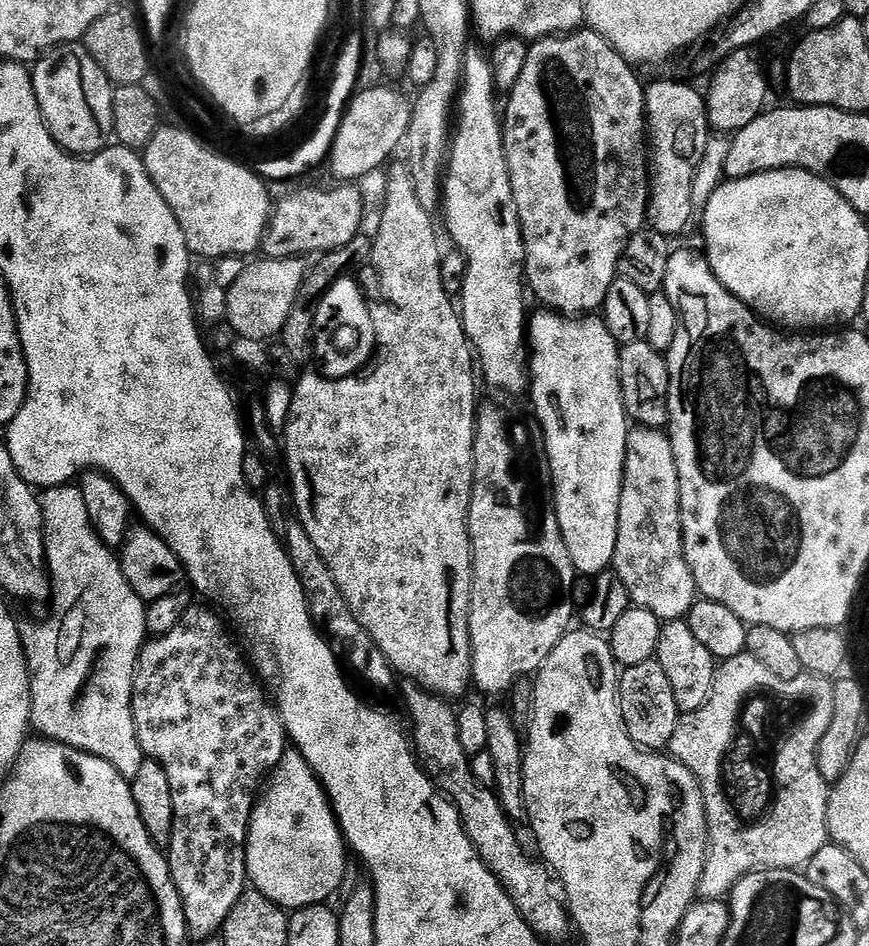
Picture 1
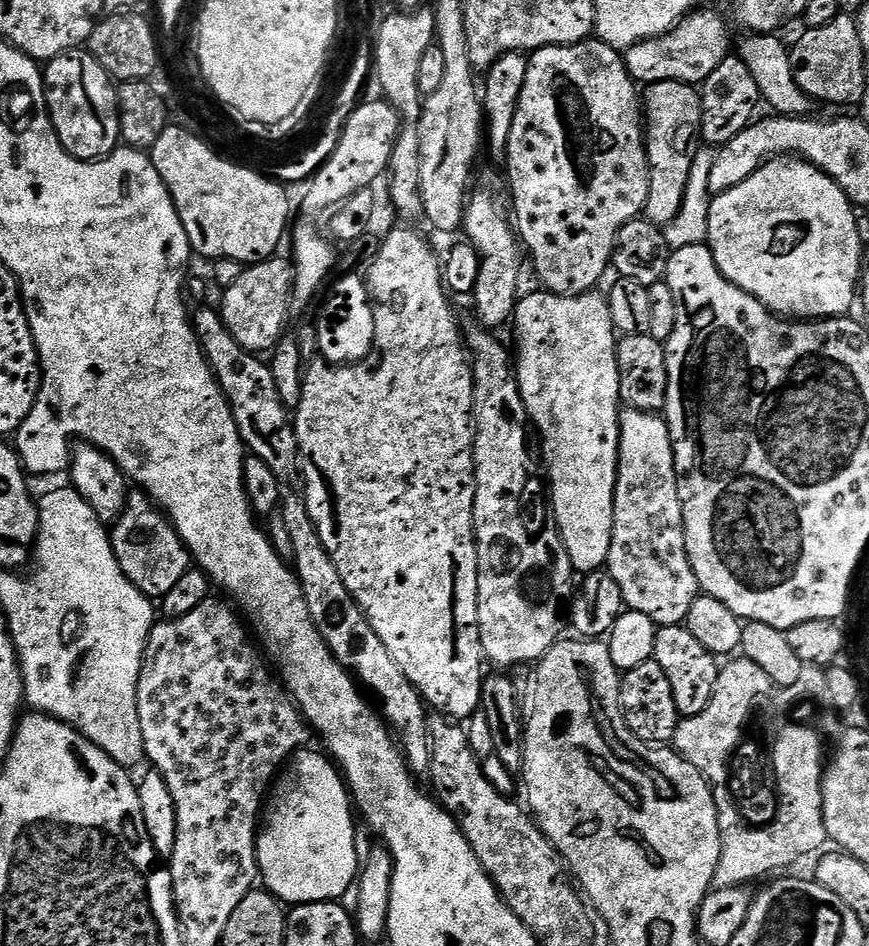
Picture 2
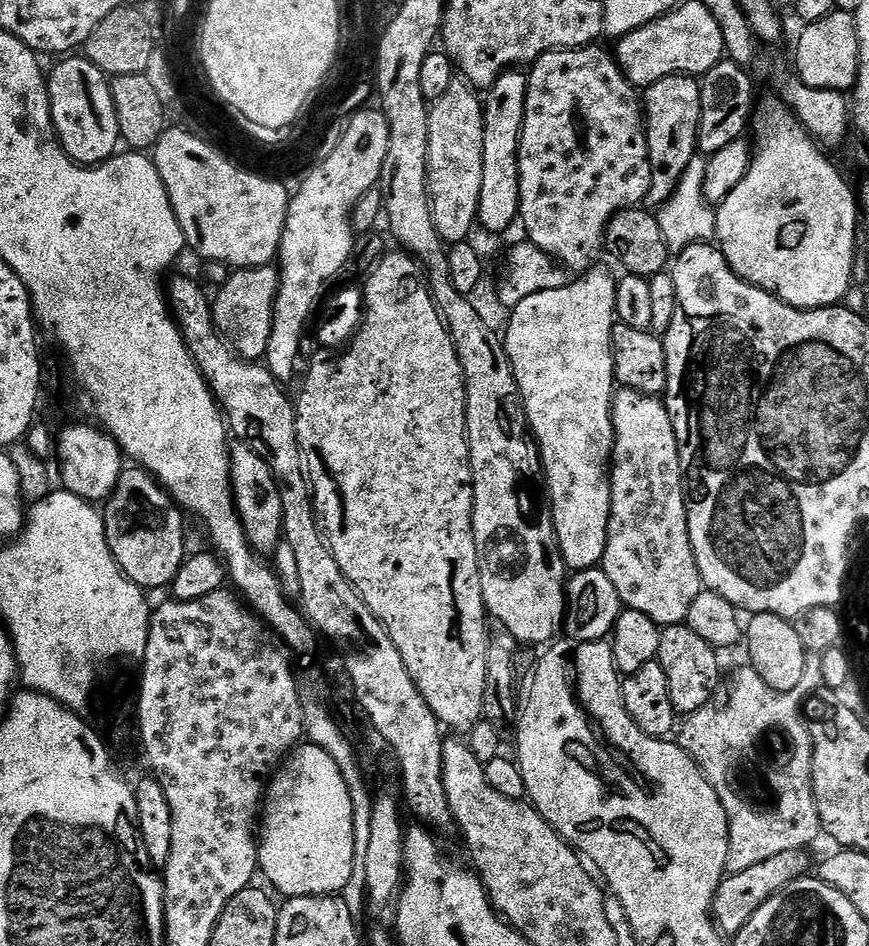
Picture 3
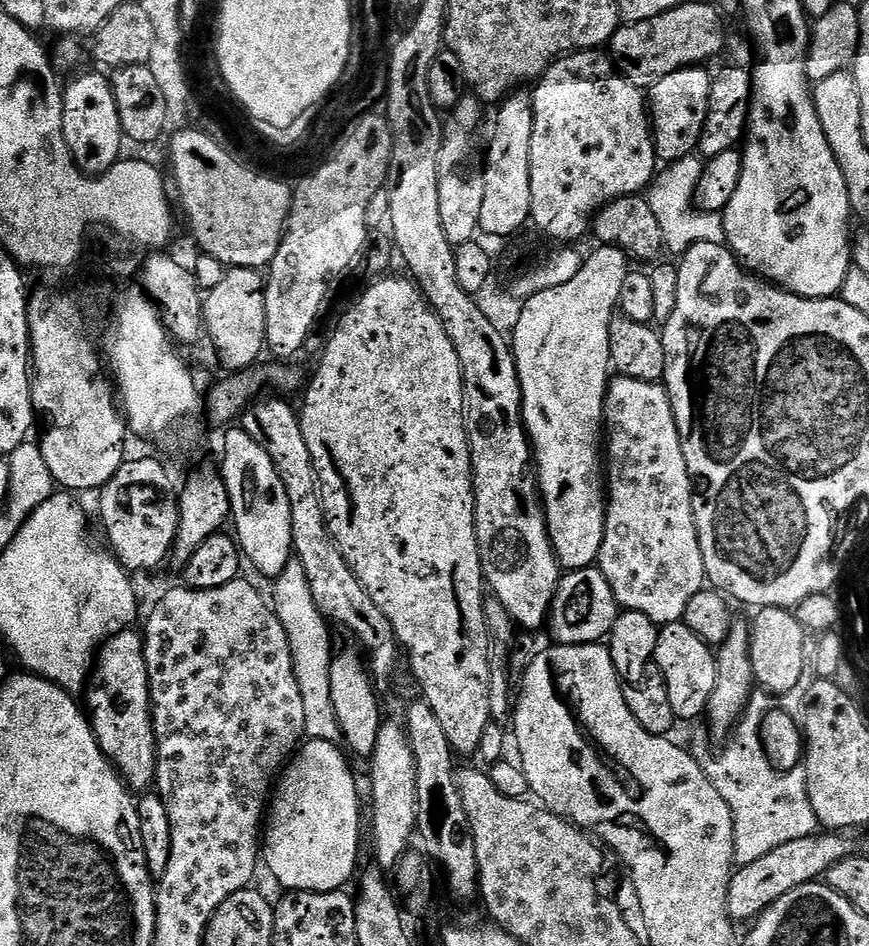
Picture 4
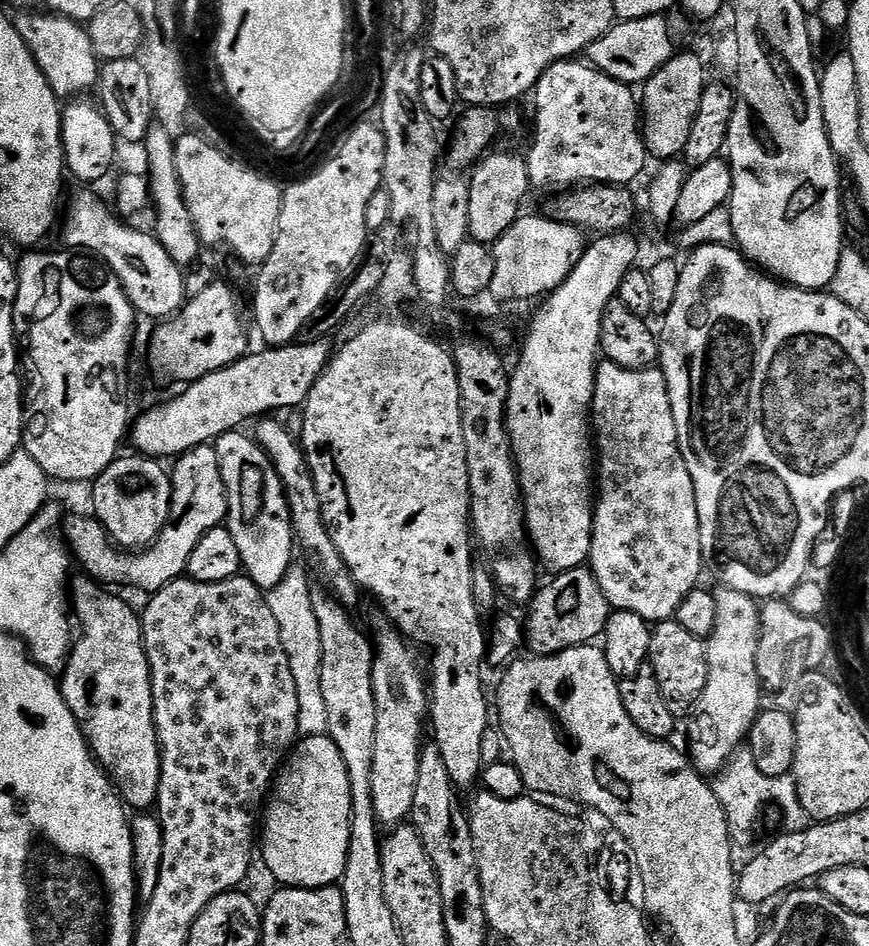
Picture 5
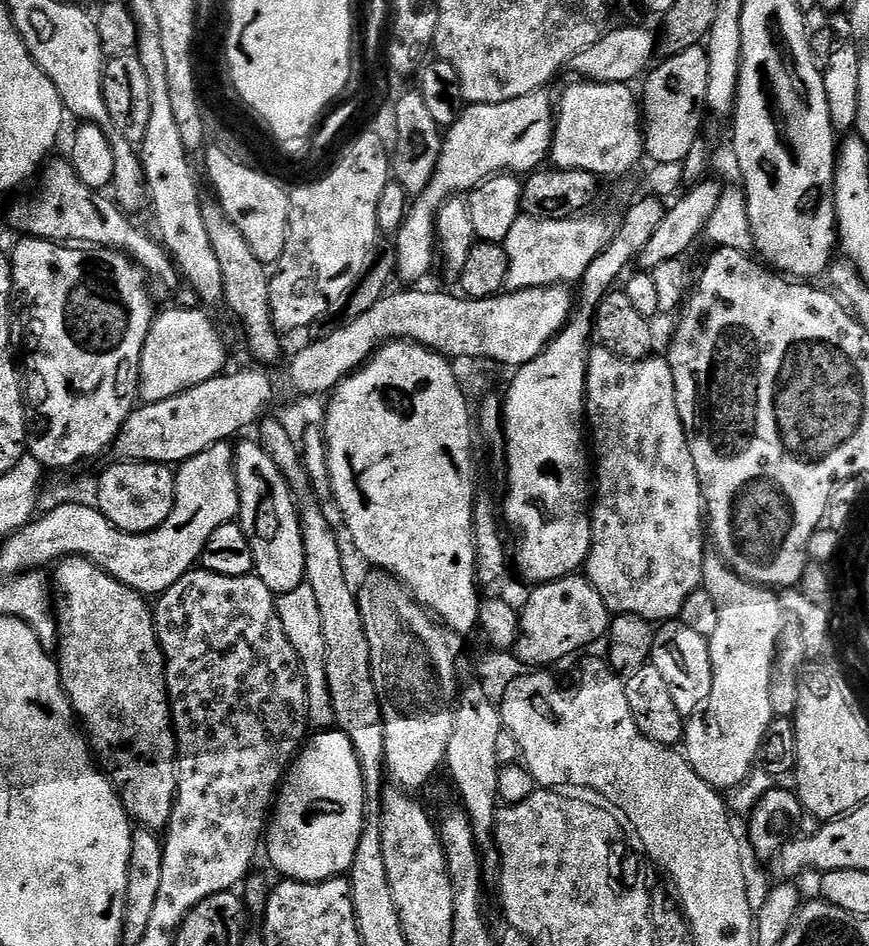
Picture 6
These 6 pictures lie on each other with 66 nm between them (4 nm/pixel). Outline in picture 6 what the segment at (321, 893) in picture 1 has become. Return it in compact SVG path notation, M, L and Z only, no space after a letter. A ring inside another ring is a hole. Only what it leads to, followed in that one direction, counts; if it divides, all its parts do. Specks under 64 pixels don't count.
M320 730L316 737L307 741L306 747L292 761L275 797L274 807L270 812L270 819L266 825L266 852L268 848L268 860L281 873L279 874L286 880L300 880L304 884L319 884L322 880L335 880L343 877L349 871L354 862L354 854L358 849L359 836L363 830L364 818L364 784L362 770L359 766L359 760L356 757L354 746L350 738L339 730Z

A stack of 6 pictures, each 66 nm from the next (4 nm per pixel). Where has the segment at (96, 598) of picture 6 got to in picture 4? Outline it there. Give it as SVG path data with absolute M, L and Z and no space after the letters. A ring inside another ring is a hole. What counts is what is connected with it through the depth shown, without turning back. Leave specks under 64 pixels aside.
M125 630L104 641L90 672L90 679L86 684L87 692L92 732L104 755L133 793L147 793L153 787L156 778L156 735L152 729L152 706L148 699L148 671L144 657L144 641L139 631Z

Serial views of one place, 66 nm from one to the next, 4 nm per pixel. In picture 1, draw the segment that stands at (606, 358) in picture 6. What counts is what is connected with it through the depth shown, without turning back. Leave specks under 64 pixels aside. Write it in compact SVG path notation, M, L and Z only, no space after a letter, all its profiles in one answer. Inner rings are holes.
M633 427L628 434L628 453L626 454L626 466L624 467L624 481L622 482L622 498L620 499L620 509L618 510L618 546L614 550L612 568L618 578L622 578L622 586L626 586L629 601L637 608L650 610L661 622L670 620L682 620L687 617L693 604L698 599L694 574L686 562L684 553L684 531L682 530L682 518L680 517L680 479L678 478L678 466L674 458L672 442L667 431L658 428Z

